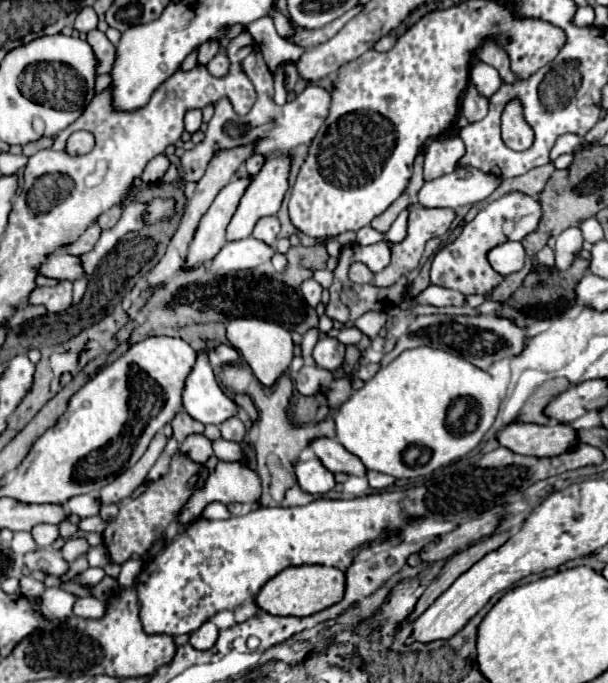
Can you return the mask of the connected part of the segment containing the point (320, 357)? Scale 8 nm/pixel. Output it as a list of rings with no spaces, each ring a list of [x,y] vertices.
[[[323,336],[315,344],[313,360],[317,362],[317,366],[333,372],[335,368],[339,368],[343,364],[343,358],[345,358],[345,346],[337,338]]]

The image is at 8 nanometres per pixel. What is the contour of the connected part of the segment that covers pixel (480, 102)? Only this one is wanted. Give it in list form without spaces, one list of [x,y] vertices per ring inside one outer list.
[[[469,84],[467,92],[465,92],[465,98],[463,98],[463,104],[461,104],[461,116],[469,124],[473,124],[473,122],[487,116],[487,108],[489,108],[489,100],[485,96],[479,96],[475,86]]]

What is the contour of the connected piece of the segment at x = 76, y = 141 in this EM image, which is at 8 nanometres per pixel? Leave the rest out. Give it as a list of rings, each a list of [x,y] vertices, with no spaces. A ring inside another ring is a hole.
[[[79,130],[79,132],[73,132],[67,140],[67,152],[71,156],[81,156],[81,154],[87,154],[95,148],[95,138],[91,132],[85,132],[85,130]]]

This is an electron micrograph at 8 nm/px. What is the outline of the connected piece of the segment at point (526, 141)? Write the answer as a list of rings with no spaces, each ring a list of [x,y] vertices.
[[[509,102],[501,115],[501,136],[506,146],[513,150],[527,150],[533,142],[531,128],[519,114],[519,102]]]

